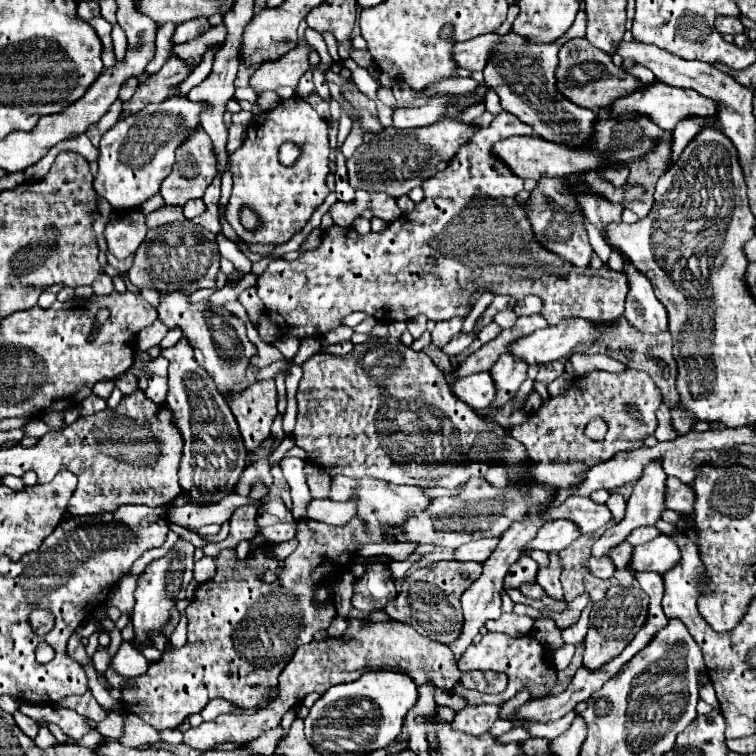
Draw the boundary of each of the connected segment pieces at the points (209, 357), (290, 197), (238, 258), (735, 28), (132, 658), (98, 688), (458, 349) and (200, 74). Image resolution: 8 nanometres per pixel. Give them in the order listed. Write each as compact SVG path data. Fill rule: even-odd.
M180 293L162 295L158 305L158 319L166 327L180 327L184 331L184 337L194 347L194 357L200 363L200 367L214 379L218 391L222 391L224 399L234 391L236 385L244 381L244 373L256 355L256 345L246 337L246 327L242 319L230 315L224 307L212 307L208 301L202 303L188 303L188 297Z
M294 95L272 111L266 111L254 117L248 125L246 139L238 151L230 155L234 187L226 207L226 219L238 233L238 237L246 243L286 243L294 233L298 233L314 209L322 205L326 195L330 193L326 185L328 169L328 121L322 119L308 101ZM282 143L294 143L302 149L302 157L290 167L284 167L278 161L278 149ZM242 207L250 207L260 217L258 231L246 231L242 223L238 223L238 211Z
M218 233L216 237L218 237L218 249L220 249L220 255L226 257L226 259L240 271L238 275L230 275L228 279L238 279L238 277L246 275L246 273L250 271L250 259L248 259L248 257L246 257L232 241L228 241L222 233Z
M724 17L724 19L718 19L718 21L716 21L716 29L718 29L718 31L724 31L724 33L732 33L732 35L744 33L744 25L740 23L738 17Z
M123 640L113 659L113 667L124 677L137 677L147 672L149 663L129 641Z
M88 667L86 669L86 675L88 675L88 683L90 683L90 691L94 693L94 697L96 697L96 701L104 707L104 709L110 709L110 707L114 707L116 705L116 701L108 695L108 691L98 683L98 679L96 679L96 669L94 667Z
M474 327L470 333L458 333L446 347L442 347L448 355L460 355L474 339L478 337L478 327Z
M206 51L206 55L202 57L202 63L192 71L192 75L180 85L180 89L176 91L176 95L188 95L188 91L194 87L194 85L198 85L198 83L202 83L206 77L208 77L208 73L212 71L212 63L214 63L214 53L216 51Z

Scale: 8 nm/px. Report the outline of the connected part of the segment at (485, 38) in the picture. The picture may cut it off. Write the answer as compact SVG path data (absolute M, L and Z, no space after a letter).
M510 31L508 35L498 35L498 33L478 35L470 41L454 45L454 61L468 71L482 71L486 67L486 59L490 59L490 51L498 43L528 45L528 39L522 39L522 35L514 35L514 31Z

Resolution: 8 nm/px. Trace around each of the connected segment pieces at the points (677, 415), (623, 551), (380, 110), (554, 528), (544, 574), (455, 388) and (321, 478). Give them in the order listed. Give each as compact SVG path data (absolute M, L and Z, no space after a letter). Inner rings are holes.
M676 405L676 407L672 407L670 411L672 411L672 421L674 421L674 427L676 427L676 431L680 433L680 435L684 435L684 433L688 433L690 431L690 427L694 425L694 419L690 417L690 415L682 415L682 411L678 411L680 407Z
M620 543L618 547L614 547L614 549L608 553L608 557L614 561L616 569L634 573L634 571L630 571L630 551L634 551L634 547L632 547L630 543Z
M378 99L375 100L378 118L383 127L393 127L392 114L393 109L384 105Z
M556 519L550 523L544 523L538 531L538 535L526 545L526 553L532 549L540 549L540 551L562 551L566 549L574 539L578 539L582 535L582 531L578 531L578 527L574 527L574 523L570 523L570 519Z
M548 555L548 557L550 557L550 563L546 567L540 567L538 569L536 581L544 587L544 591L550 597L564 599L564 591L562 591L562 585L560 585L560 573L562 573L560 555Z
M480 371L468 377L460 377L452 385L452 393L472 409L488 407L494 399L494 381L490 379L490 371Z
M324 469L316 471L314 475L310 475L310 477L308 477L308 487L310 487L312 497L318 497L318 499L328 497L328 489L330 489L330 475L328 475Z

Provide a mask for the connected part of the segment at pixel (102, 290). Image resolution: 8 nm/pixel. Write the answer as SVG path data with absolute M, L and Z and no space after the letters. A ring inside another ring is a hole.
M106 274L100 275L92 284L92 289L97 296L110 294L114 289L112 278Z

